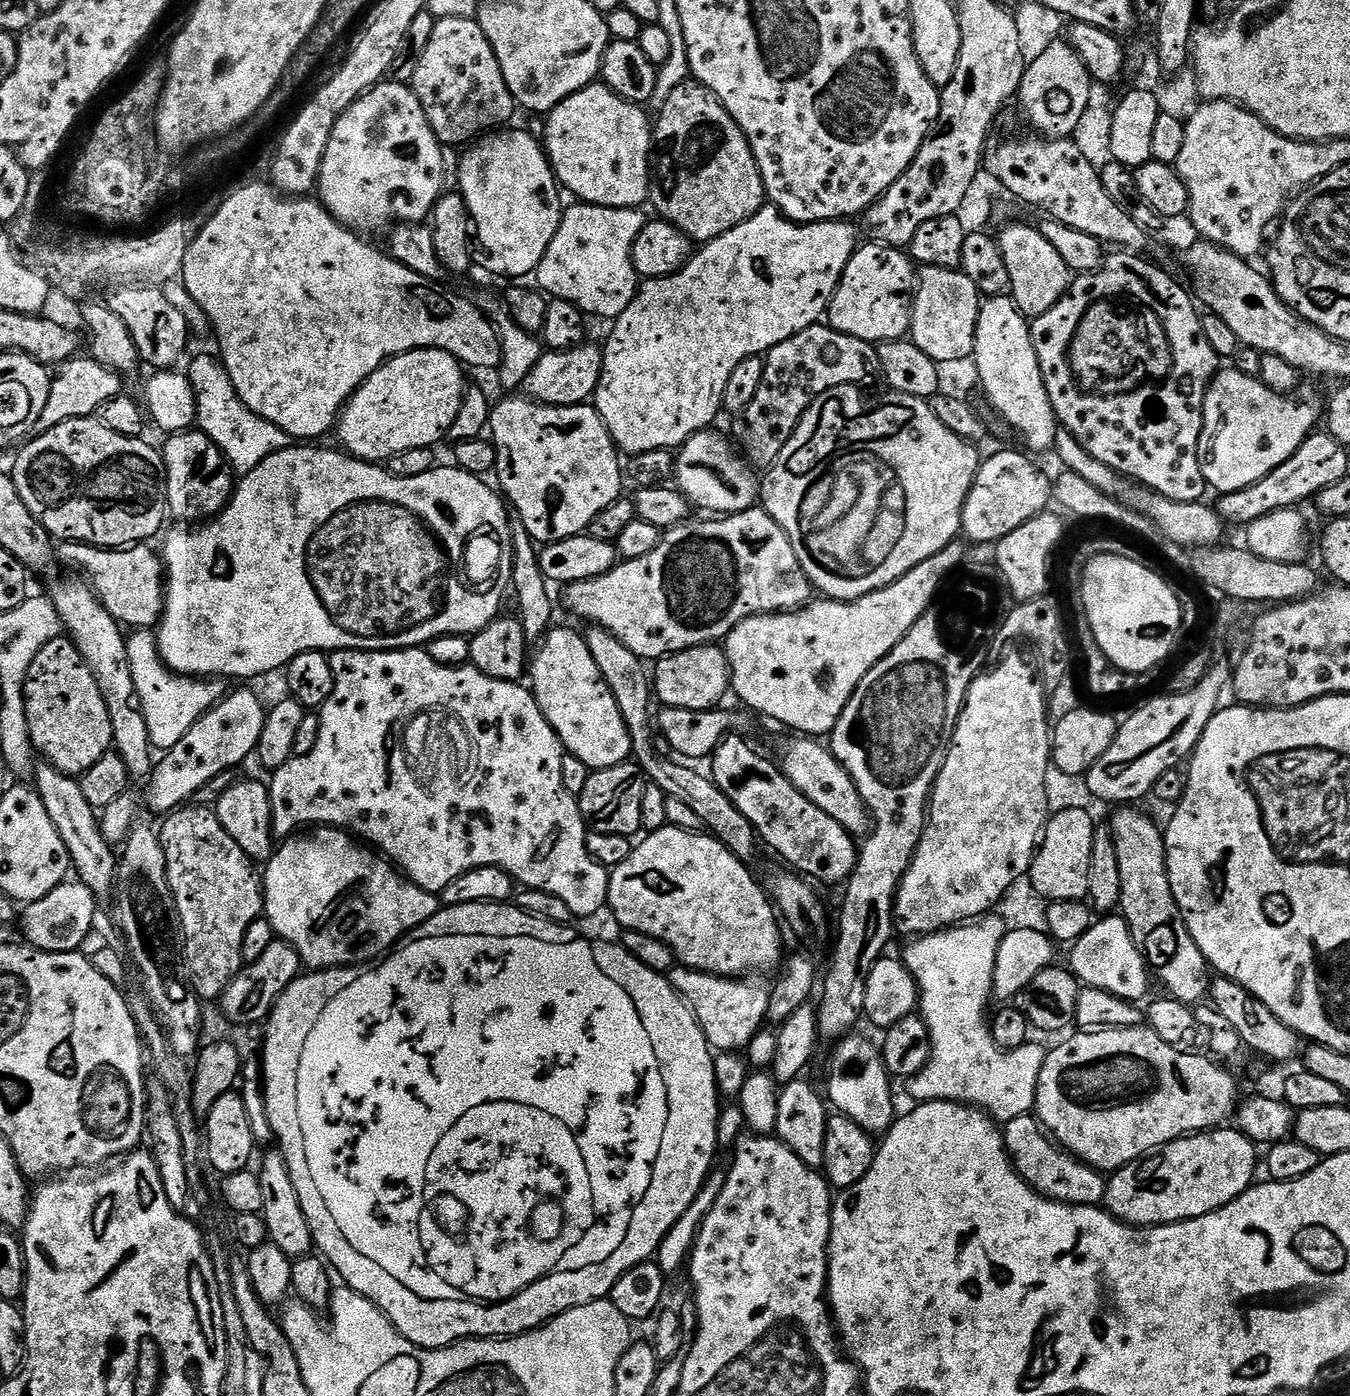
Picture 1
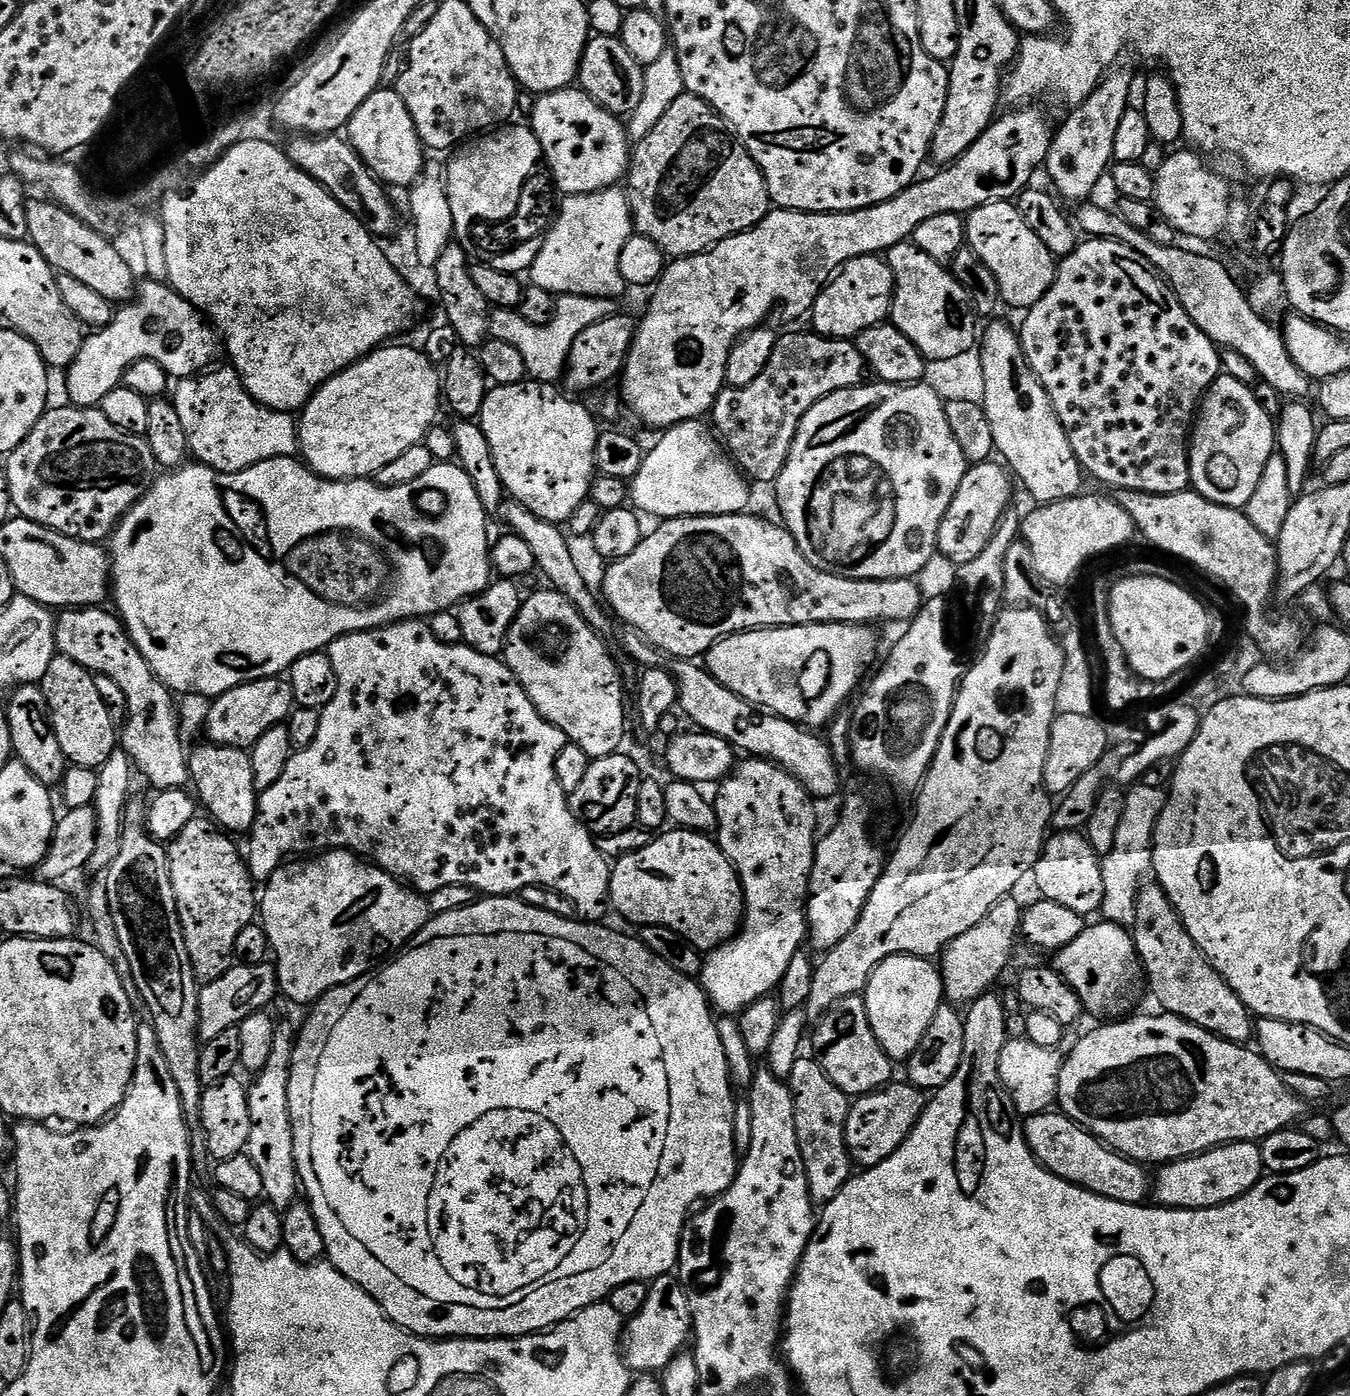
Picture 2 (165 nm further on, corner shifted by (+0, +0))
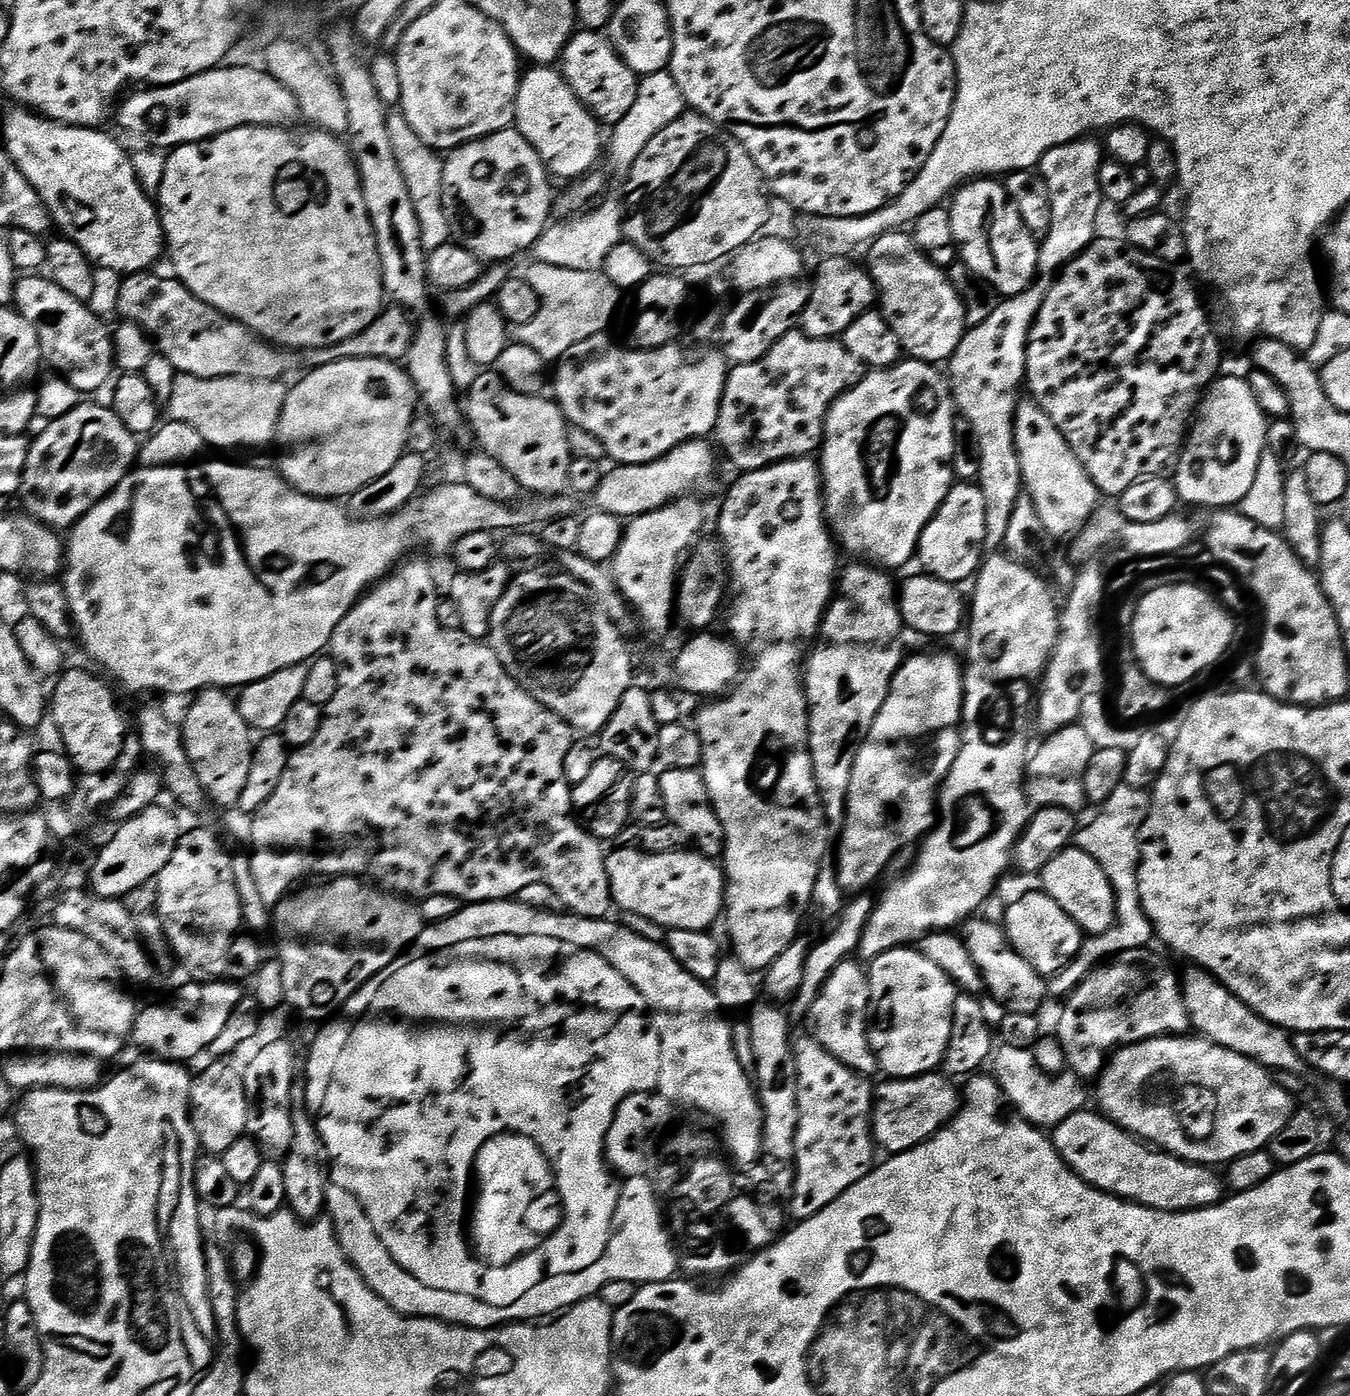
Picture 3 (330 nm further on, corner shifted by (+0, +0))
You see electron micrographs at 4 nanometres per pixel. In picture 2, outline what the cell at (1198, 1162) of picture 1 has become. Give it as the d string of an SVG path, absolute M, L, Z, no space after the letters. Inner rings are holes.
M1259 1143L1222 1144L1209 1152L1188 1156L1185 1160L1173 1160L1155 1173L1150 1192L1155 1203L1162 1208L1213 1208L1231 1200L1237 1200L1249 1192L1265 1171Z

